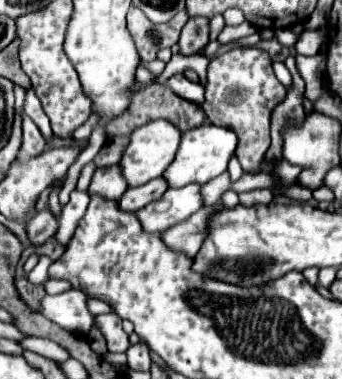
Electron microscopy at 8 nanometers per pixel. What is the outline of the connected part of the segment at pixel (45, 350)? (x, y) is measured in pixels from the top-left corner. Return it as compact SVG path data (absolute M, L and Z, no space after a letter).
M26 338L20 342L22 348L28 348L28 350L34 350L46 358L52 358L52 360L58 360L58 362L64 362L70 358L70 352L66 348L62 348L60 344L52 342L52 340L44 340L44 338Z

